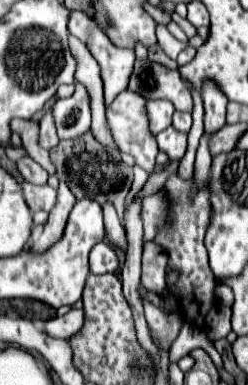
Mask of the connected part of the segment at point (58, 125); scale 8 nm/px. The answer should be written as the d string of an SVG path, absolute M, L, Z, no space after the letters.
M77 83L77 89L71 97L59 99L53 105L53 117L55 117L55 129L59 139L75 139L89 131L91 125L89 99L81 83Z

